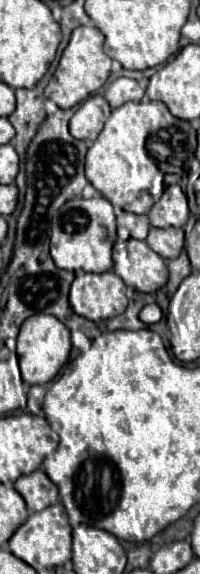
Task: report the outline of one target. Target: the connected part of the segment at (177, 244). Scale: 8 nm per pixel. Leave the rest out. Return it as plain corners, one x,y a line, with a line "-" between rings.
151,228
147,244
165,260
173,260
183,250
183,228

